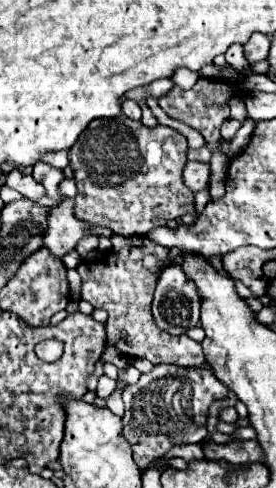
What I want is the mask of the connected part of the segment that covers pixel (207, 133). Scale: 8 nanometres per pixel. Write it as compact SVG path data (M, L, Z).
M199 78L197 84L189 90L171 88L163 98L159 98L159 106L175 120L185 122L187 126L195 128L207 142L219 142L221 124L229 118L229 100L231 100L231 82L225 80L211 80L211 78Z

